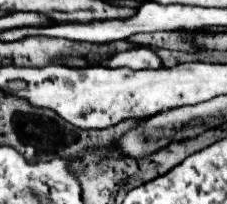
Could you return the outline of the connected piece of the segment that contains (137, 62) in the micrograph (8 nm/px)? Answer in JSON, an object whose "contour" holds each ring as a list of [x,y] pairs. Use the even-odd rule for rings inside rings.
{"contour":[[[135,47],[129,51],[115,53],[103,61],[97,61],[97,65],[103,65],[103,67],[123,67],[125,65],[131,69],[159,69],[159,67],[163,67],[161,57],[149,47]]]}

